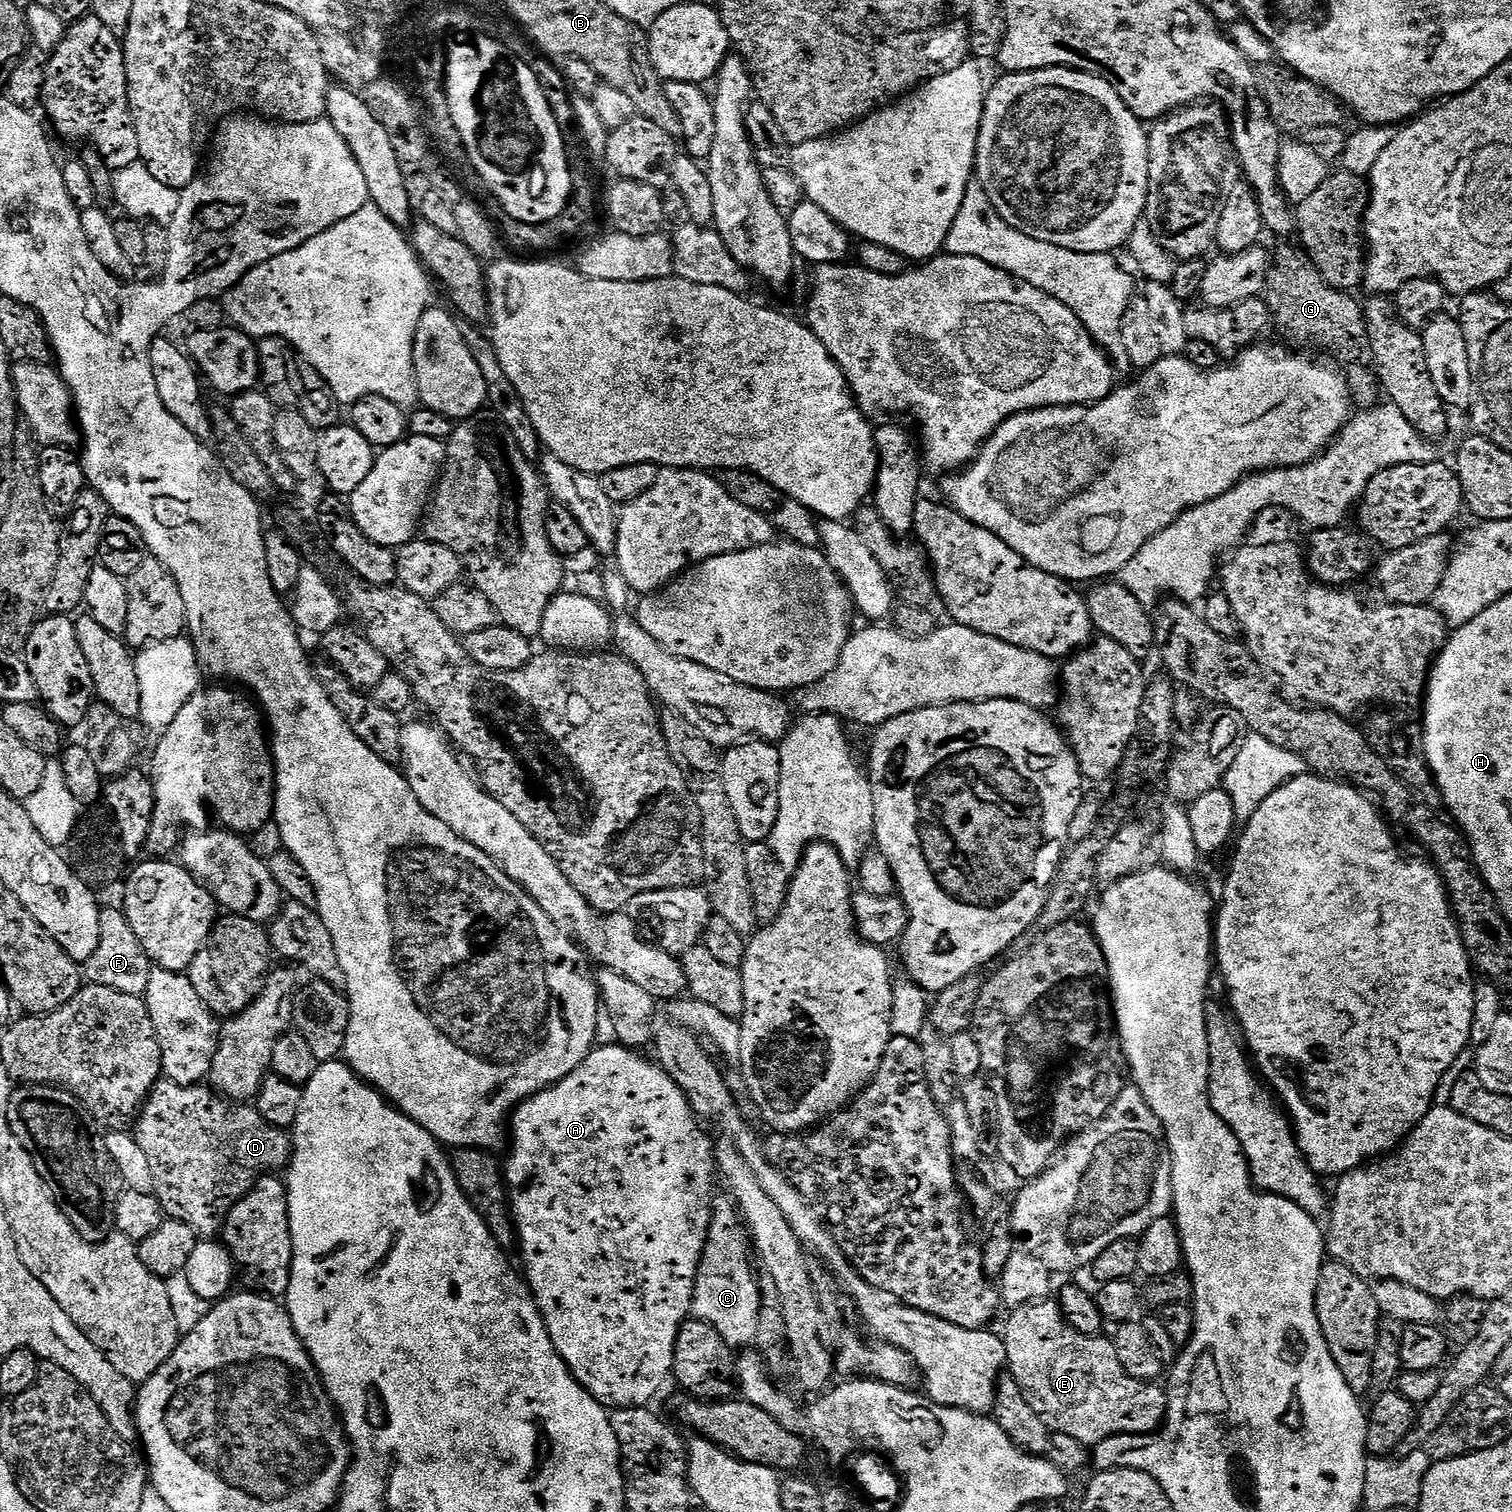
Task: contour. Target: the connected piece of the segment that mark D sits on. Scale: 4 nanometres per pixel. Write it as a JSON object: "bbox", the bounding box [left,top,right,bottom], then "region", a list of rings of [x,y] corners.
{"bbox":[134,1078,294,1238],"region":[[[163,1078],[156,1081],[156,1085],[154,1085],[148,1099],[144,1102],[142,1111],[135,1117],[134,1125],[135,1124],[134,1135],[136,1142],[138,1146],[142,1148],[142,1154],[146,1154],[146,1159],[150,1162],[152,1192],[158,1198],[165,1217],[185,1224],[190,1230],[196,1232],[197,1237],[200,1238],[215,1237],[212,1235],[214,1235],[215,1232],[217,1235],[217,1233],[223,1229],[224,1220],[230,1214],[232,1207],[258,1183],[260,1177],[275,1173],[277,1171],[275,1168],[280,1168],[280,1170],[287,1169],[294,1151],[294,1144],[290,1139],[289,1133],[285,1131],[285,1129],[270,1126],[270,1124],[262,1118],[262,1114],[256,1112],[255,1107],[249,1106],[244,1102],[233,1102],[219,1094],[214,1094],[213,1089],[208,1086],[192,1084],[187,1088],[186,1086],[178,1086],[172,1080],[165,1080]]]}

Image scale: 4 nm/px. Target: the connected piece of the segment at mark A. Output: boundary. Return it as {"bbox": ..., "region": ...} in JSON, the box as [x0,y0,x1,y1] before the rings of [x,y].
{"bbox":[502,1046,714,1410],"region":[[[601,1046],[593,1047],[582,1063],[570,1073],[566,1078],[559,1080],[557,1084],[551,1088],[536,1092],[529,1100],[524,1100],[517,1104],[510,1116],[510,1128],[512,1124],[512,1153],[508,1156],[508,1161],[503,1161],[502,1171],[504,1174],[504,1183],[508,1189],[508,1206],[512,1213],[512,1222],[516,1230],[516,1239],[518,1241],[518,1253],[524,1259],[524,1272],[522,1268],[522,1276],[526,1281],[527,1287],[530,1289],[531,1295],[536,1301],[536,1311],[540,1317],[544,1319],[544,1325],[548,1331],[548,1336],[552,1340],[553,1346],[556,1348],[556,1353],[564,1360],[564,1365],[571,1372],[573,1378],[586,1389],[589,1394],[597,1400],[599,1404],[603,1404],[605,1409],[619,1410],[621,1408],[643,1408],[651,1405],[652,1399],[656,1396],[656,1391],[664,1384],[664,1379],[669,1379],[672,1371],[672,1350],[675,1344],[675,1336],[677,1329],[689,1319],[690,1316],[690,1301],[693,1296],[693,1284],[696,1281],[697,1270],[700,1265],[702,1249],[700,1250],[700,1240],[696,1237],[696,1203],[700,1200],[700,1183],[707,1178],[708,1175],[713,1175],[714,1164],[710,1157],[714,1152],[713,1141],[708,1141],[704,1137],[702,1129],[696,1125],[698,1121],[697,1113],[690,1105],[689,1100],[684,1095],[683,1091],[677,1087],[671,1078],[653,1062],[651,1059],[643,1060],[639,1056],[639,1051],[633,1050],[631,1047],[613,1046],[614,1048],[600,1048]]]}

